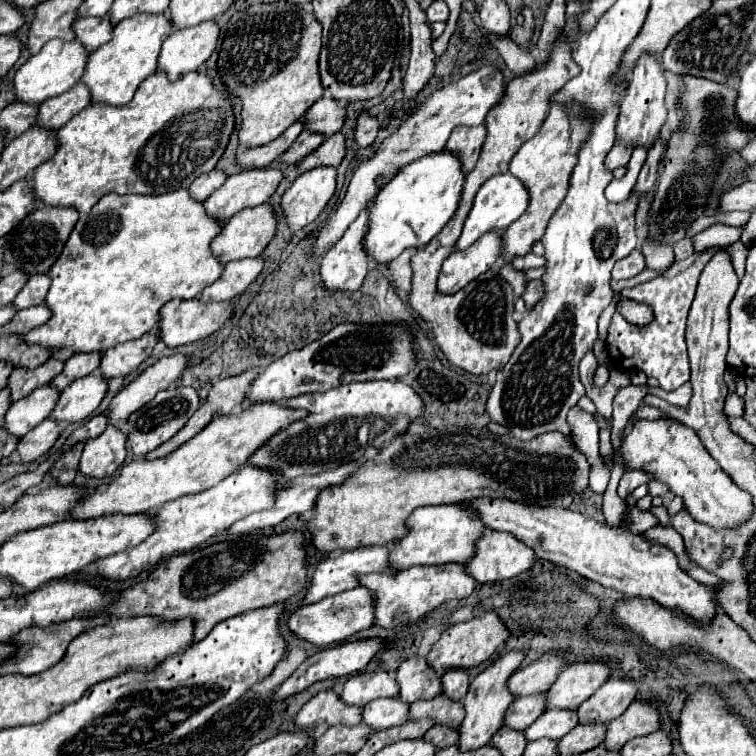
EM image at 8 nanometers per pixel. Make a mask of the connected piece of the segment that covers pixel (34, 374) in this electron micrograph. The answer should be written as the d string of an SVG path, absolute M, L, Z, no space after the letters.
M58 358L46 360L46 364L34 368L34 370L12 370L6 388L10 388L10 400L16 402L24 396L28 396L32 390L46 386L54 376L58 376L64 368L64 362Z

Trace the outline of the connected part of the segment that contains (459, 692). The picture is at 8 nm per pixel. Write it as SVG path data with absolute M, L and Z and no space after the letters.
M448 670L442 676L442 694L450 696L454 702L462 702L468 692L468 674L466 670Z

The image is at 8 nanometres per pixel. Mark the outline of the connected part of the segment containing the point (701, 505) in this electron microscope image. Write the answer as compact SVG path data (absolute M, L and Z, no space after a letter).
M674 418L634 422L628 432L624 430L620 458L624 472L642 470L652 474L654 480L666 484L674 496L684 500L684 506L690 516L694 516L694 520L708 524L714 530L736 528L754 514L750 494L742 492L742 488L738 488L730 476L718 468L716 460L708 454L706 448L702 448L696 432L690 432L690 428Z

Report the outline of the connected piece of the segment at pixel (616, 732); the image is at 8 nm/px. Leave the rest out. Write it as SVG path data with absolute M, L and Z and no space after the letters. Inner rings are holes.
M632 702L622 716L608 722L606 738L602 744L610 748L610 752L618 752L628 740L658 730L658 724L660 724L660 714L654 706L646 702Z

